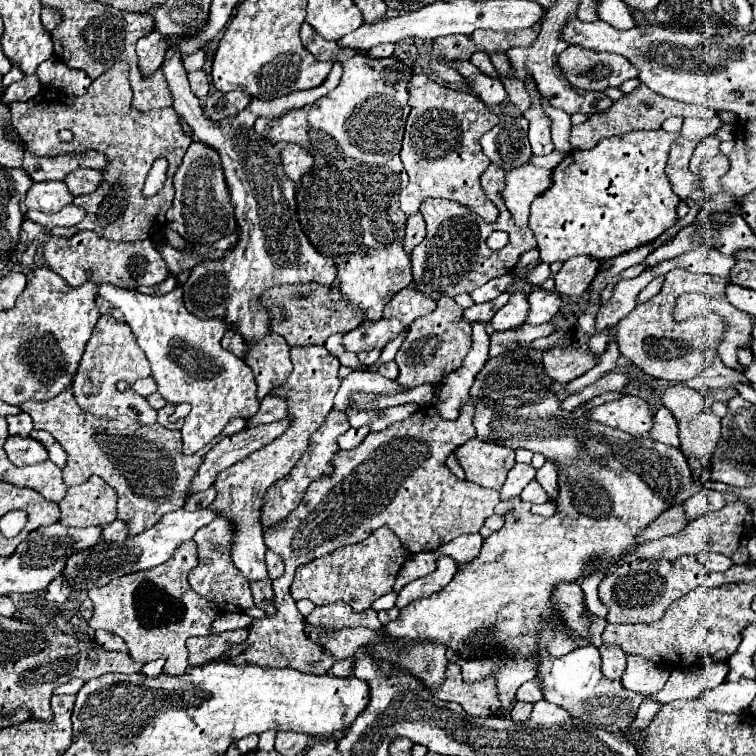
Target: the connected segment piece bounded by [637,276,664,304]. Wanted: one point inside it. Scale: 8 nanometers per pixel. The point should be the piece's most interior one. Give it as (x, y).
(653, 288)

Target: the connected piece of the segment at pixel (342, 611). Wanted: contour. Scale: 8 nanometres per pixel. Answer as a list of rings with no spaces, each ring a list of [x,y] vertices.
[[[335,602],[329,606],[317,606],[313,614],[305,618],[313,626],[327,626],[327,628],[365,627],[371,630],[379,630],[383,624],[377,618],[377,612],[373,608],[355,612],[345,602]]]

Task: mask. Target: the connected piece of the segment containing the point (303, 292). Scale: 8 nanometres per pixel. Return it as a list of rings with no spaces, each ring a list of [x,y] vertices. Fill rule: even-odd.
[[[297,284],[297,286],[273,286],[261,294],[261,302],[273,316],[273,332],[281,334],[289,346],[325,344],[333,332],[349,332],[361,324],[361,312],[341,300],[339,286]]]

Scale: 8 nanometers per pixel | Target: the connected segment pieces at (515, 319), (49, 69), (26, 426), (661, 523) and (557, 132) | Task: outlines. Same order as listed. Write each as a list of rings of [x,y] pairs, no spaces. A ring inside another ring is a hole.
[[[513,294],[511,300],[499,308],[499,312],[495,312],[495,316],[491,318],[491,326],[495,332],[499,330],[509,330],[509,328],[515,328],[515,326],[521,326],[525,322],[525,316],[529,312],[529,302],[523,294]]]
[[[55,56],[49,58],[47,62],[43,62],[39,66],[37,74],[39,74],[39,80],[43,82],[43,86],[55,88],[69,96],[83,96],[93,82],[83,70],[69,68],[61,60],[55,60]]]
[[[21,412],[17,416],[7,416],[7,424],[9,424],[9,430],[11,430],[13,436],[23,436],[25,438],[33,430],[33,420],[25,412]]]
[[[673,506],[667,512],[663,512],[649,528],[645,528],[645,532],[641,532],[641,536],[637,536],[637,542],[647,542],[647,540],[677,534],[689,524],[689,520],[691,518],[687,516],[687,512],[681,506]]]
[[[543,102],[543,110],[545,110],[545,114],[553,120],[551,138],[553,138],[555,148],[561,150],[561,152],[569,152],[569,150],[571,150],[571,144],[569,144],[569,134],[571,134],[571,120],[569,120],[569,114],[563,112],[563,110],[551,108],[547,102]]]

